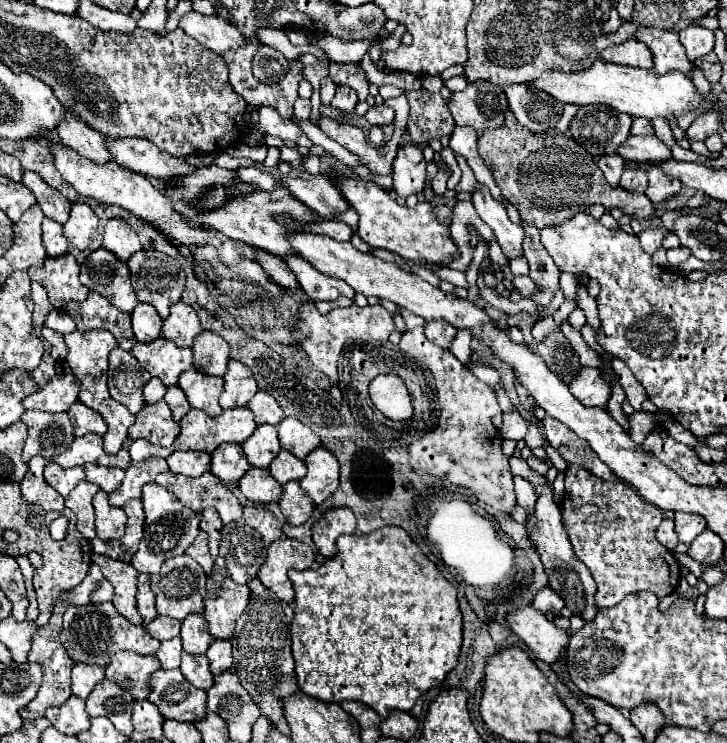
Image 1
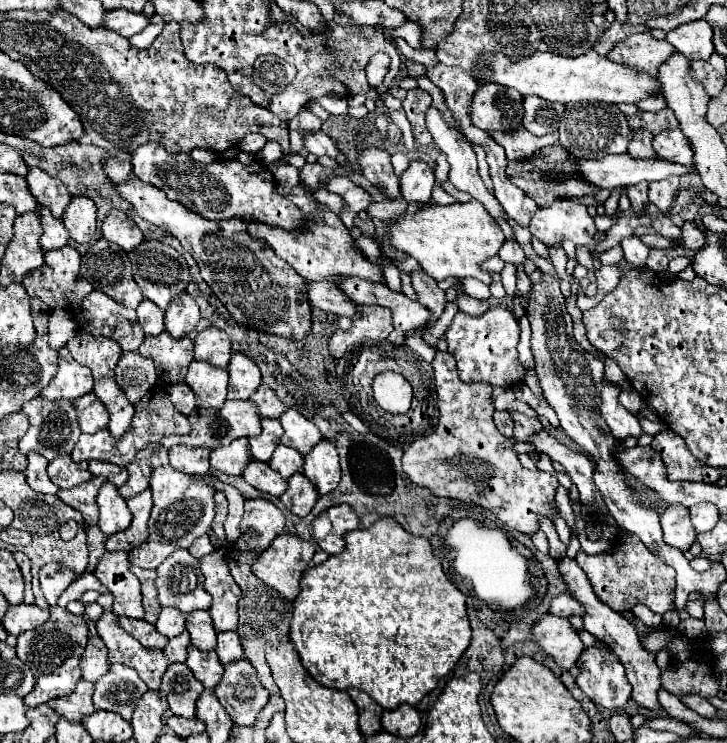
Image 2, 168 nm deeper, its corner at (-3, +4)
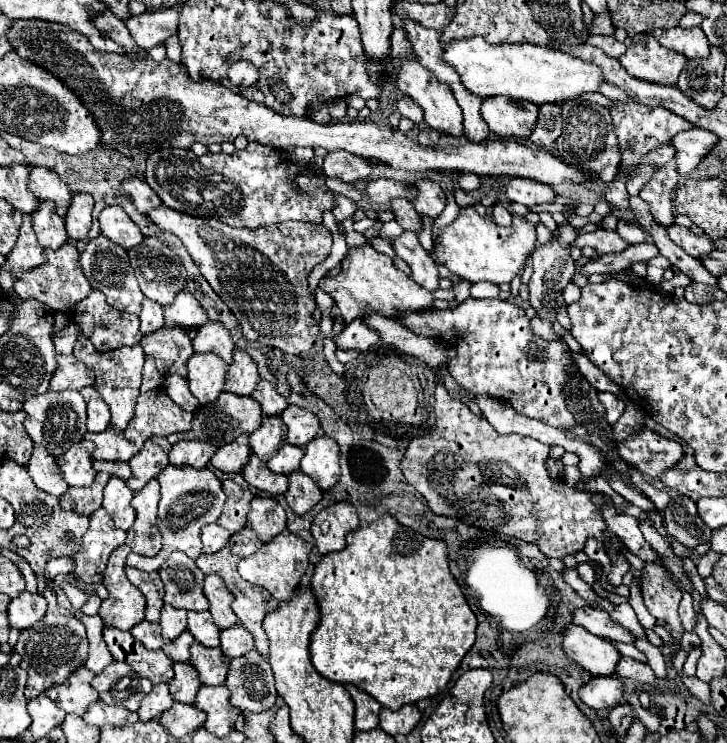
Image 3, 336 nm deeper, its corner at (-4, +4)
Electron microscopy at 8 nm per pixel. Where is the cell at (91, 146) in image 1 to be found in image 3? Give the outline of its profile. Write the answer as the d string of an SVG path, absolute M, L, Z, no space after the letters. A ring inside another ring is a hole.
M139 177L123 181L123 189L127 191L127 195L131 197L133 205L139 209L141 215L147 215L151 209L157 209L161 205L159 197L155 197L155 193L151 193L151 187Z

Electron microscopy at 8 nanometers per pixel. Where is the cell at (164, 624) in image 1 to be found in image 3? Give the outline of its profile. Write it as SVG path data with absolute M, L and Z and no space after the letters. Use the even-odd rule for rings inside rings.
M165 605L163 611L161 611L161 621L159 623L163 627L163 637L175 639L187 629L187 611Z

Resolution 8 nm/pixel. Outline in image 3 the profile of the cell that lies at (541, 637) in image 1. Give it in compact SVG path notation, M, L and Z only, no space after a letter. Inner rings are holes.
M569 625L563 633L565 653L593 677L609 677L621 659L621 653L607 639L591 635L579 625Z

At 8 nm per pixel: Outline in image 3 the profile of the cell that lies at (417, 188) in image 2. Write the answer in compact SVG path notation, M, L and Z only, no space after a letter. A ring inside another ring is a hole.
M421 179L417 181L417 189L419 189L419 195L413 203L415 211L419 215L425 215L425 217L431 217L431 219L437 219L441 215L441 211L445 209L445 193L443 189L429 181L429 179Z

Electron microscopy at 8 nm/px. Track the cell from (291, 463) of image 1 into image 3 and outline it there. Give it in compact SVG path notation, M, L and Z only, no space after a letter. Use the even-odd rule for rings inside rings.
M285 443L285 445L279 449L279 453L267 461L267 467L269 467L273 473L289 475L289 473L293 473L295 469L299 469L301 459L303 459L303 449L297 447L297 445Z

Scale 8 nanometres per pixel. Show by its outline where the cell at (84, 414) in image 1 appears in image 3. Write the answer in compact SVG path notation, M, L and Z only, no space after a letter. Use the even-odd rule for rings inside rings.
M83 387L81 395L87 401L87 431L99 433L99 431L107 429L111 413L109 413L107 403L97 393L97 389L95 387Z

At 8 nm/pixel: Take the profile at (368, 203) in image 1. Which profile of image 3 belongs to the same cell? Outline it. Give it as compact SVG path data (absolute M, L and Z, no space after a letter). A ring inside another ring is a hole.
M463 207L459 217L439 233L435 255L439 261L443 261L445 267L451 269L451 273L471 283L489 281L501 285L511 283L511 279L521 273L535 245L537 245L535 227L527 223L523 217L513 217L511 227L501 227L493 221L483 219L475 211L475 207Z

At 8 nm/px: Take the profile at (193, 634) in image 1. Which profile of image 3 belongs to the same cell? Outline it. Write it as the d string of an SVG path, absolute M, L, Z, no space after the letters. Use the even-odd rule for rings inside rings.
M189 611L187 631L207 647L219 647L219 627L213 623L209 611Z

